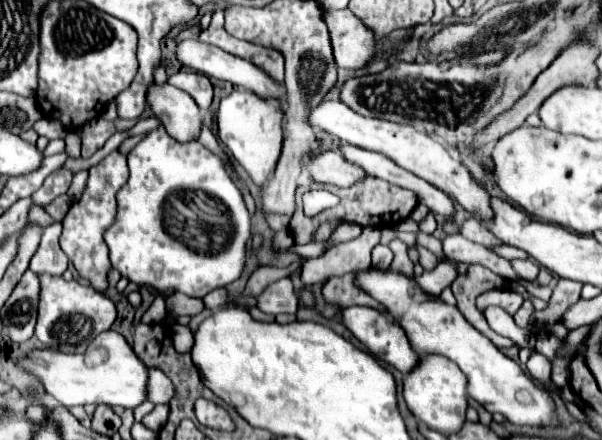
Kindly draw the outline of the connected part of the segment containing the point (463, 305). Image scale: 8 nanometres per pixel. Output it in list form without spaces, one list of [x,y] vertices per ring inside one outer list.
[[[479,264],[470,265],[468,276],[458,276],[458,278],[452,282],[452,292],[454,292],[454,298],[456,298],[458,310],[460,310],[460,312],[464,314],[464,318],[466,318],[478,332],[482,332],[498,350],[508,350],[508,348],[512,348],[514,344],[512,344],[512,340],[502,338],[500,334],[492,332],[492,328],[488,326],[484,314],[476,308],[476,296],[478,296],[480,292],[486,292],[494,288],[500,289],[505,286],[506,280]]]

